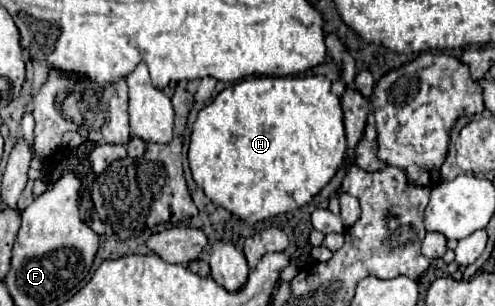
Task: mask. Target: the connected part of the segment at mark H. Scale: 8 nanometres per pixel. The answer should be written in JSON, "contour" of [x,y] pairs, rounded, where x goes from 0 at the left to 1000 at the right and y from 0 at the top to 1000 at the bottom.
{"contour":[[[618,245],[618,252],[513,252],[513,258],[493,258],[473,278],[461,278],[453,297],[440,304],[440,317],[424,343],[416,343],[400,369],[400,389],[388,415],[380,520],[384,520],[388,578],[420,650],[428,650],[436,670],[453,676],[457,690],[473,696],[497,729],[521,729],[541,709],[558,709],[566,696],[598,690],[610,670],[626,663],[630,644],[642,637],[646,618],[679,572],[683,546],[695,533],[695,500],[699,500],[699,435],[695,435],[695,382],[691,382],[687,324],[671,304],[667,265],[655,245]]]}

